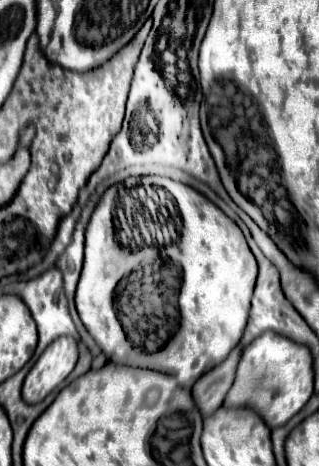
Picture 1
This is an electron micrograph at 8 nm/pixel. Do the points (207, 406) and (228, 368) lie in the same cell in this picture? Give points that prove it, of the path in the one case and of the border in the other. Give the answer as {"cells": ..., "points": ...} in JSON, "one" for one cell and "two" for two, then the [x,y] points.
{"cells":"one","points":[[209,404]]}

